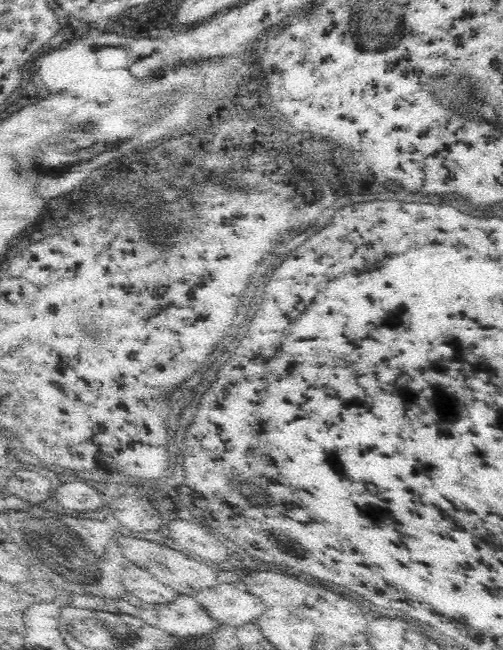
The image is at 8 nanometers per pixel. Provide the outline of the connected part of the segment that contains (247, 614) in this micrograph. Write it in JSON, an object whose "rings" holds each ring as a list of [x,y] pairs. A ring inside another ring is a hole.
{"rings":[[[221,584],[204,594],[196,594],[196,602],[204,612],[208,614],[212,620],[220,624],[220,620],[228,620],[230,626],[230,614],[232,618],[236,616],[236,624],[240,626],[248,620],[252,620],[254,616],[265,612],[265,604],[260,600],[256,602],[256,598],[252,598],[250,594],[236,590],[234,586],[228,584]],[[258,606],[258,608],[256,608]]]}

